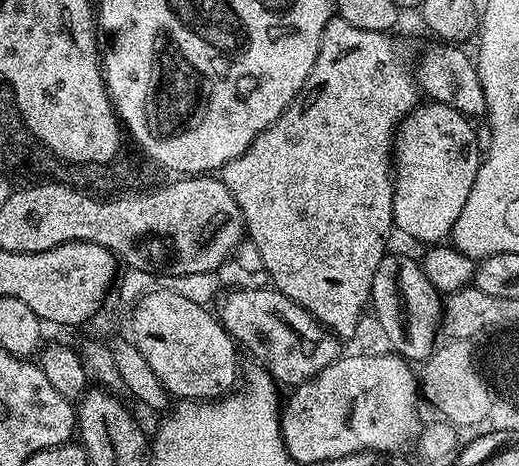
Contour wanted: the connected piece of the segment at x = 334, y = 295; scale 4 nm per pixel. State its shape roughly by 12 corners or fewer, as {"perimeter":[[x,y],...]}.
{"perimeter":[[333,17],[222,183],[346,340],[394,225],[416,58]]}

